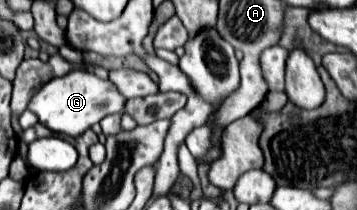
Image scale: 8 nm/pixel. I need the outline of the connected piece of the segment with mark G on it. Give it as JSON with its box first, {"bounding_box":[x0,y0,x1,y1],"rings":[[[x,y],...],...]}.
{"bounding_box":[27,70,125,136],"rings":[[[71,70],[69,74],[65,74],[65,76],[61,76],[61,78],[49,80],[49,82],[29,100],[27,110],[31,110],[31,112],[39,118],[39,124],[47,126],[49,130],[53,130],[53,132],[63,132],[63,134],[69,134],[69,136],[79,136],[79,134],[83,134],[87,128],[91,128],[93,124],[97,124],[99,120],[103,120],[105,116],[115,114],[115,112],[121,112],[123,104],[125,104],[125,98],[113,88],[113,84],[111,84],[109,80],[101,80],[101,78],[97,78],[93,72],[87,72],[87,70]]]}

